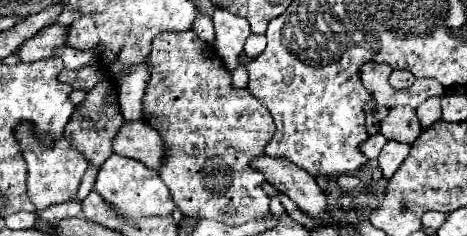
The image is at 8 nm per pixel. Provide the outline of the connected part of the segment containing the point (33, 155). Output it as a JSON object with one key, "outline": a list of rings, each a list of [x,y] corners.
{"outline":[[[20,123],[16,127],[16,139],[20,139],[20,151],[24,155],[24,161],[28,165],[28,195],[32,197],[32,203],[36,209],[46,209],[54,203],[70,201],[80,185],[80,179],[84,171],[88,169],[88,161],[82,153],[78,153],[68,139],[56,139],[50,145],[44,145],[34,135],[32,123]]]}

